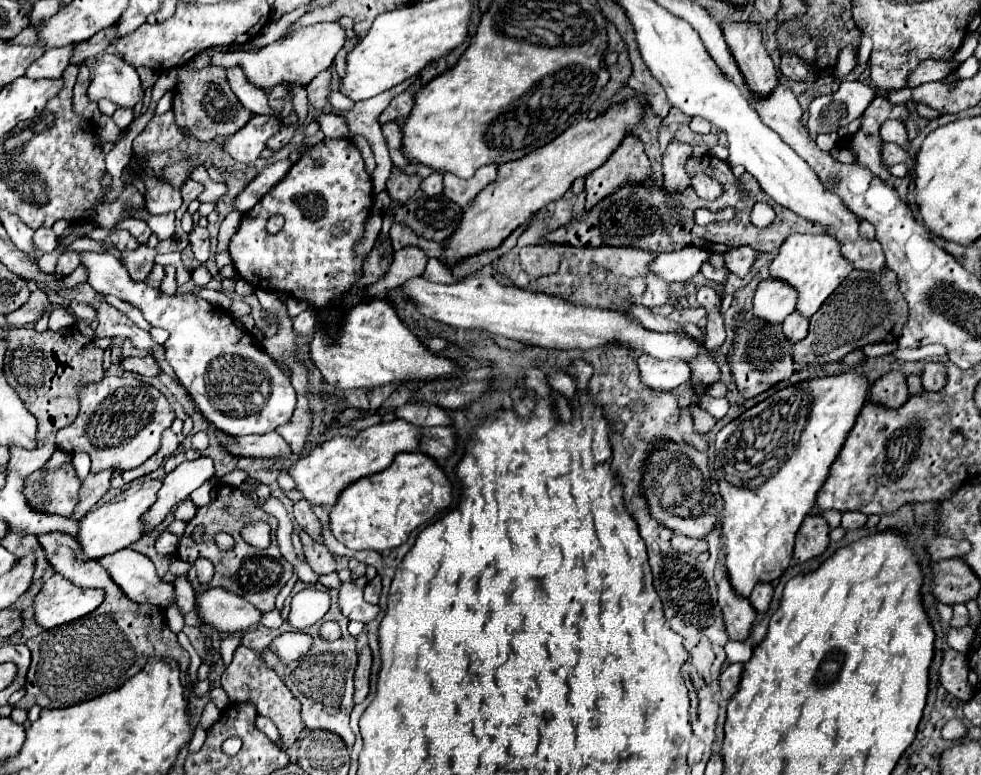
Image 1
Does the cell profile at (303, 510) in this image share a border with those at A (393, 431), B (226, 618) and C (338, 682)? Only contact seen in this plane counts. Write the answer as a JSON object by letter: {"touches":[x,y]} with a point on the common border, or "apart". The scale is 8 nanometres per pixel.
{"A":{"touches":[308,501]},"B":"apart","C":"apart"}

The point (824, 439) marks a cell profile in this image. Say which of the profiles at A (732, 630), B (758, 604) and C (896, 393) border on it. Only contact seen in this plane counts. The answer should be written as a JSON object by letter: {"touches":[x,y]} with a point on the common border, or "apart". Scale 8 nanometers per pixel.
{"A":{"touches":[734,588]},"B":{"touches":[756,585]},"C":{"touches":[867,394]}}

